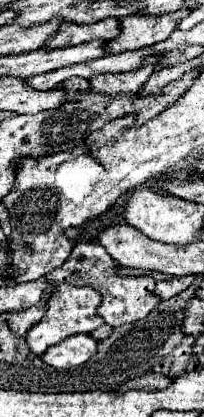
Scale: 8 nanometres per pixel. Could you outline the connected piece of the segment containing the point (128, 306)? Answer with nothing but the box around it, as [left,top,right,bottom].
[39,242,161,326]

